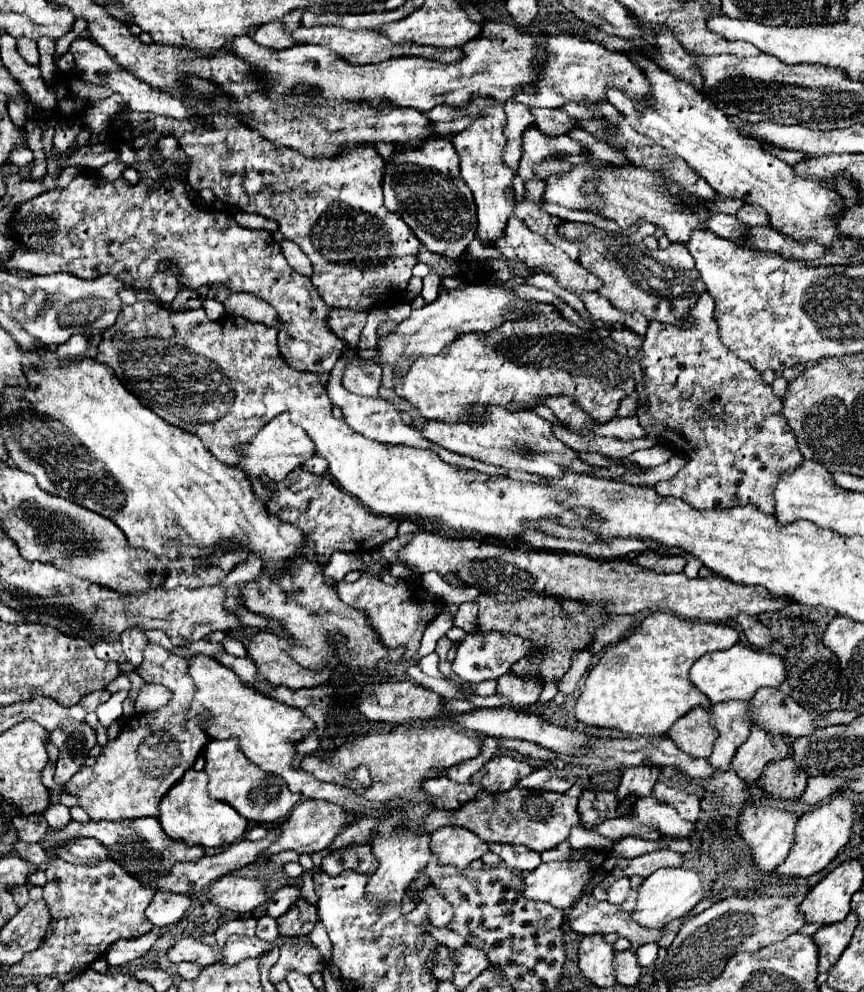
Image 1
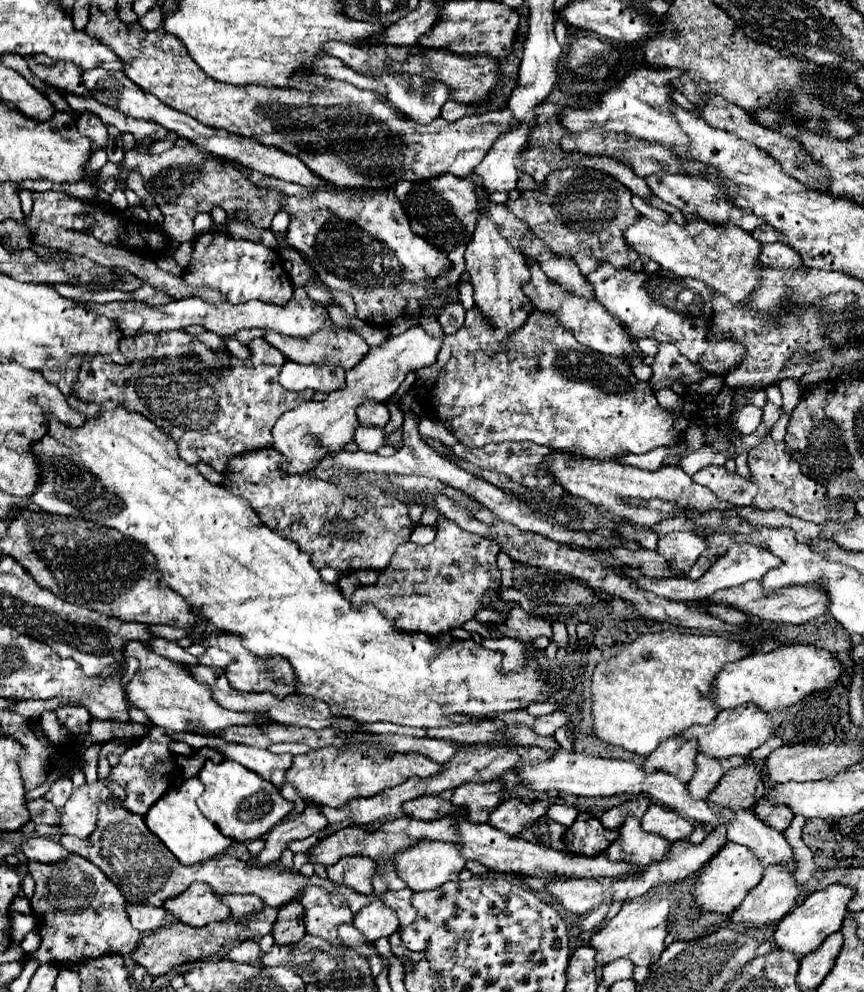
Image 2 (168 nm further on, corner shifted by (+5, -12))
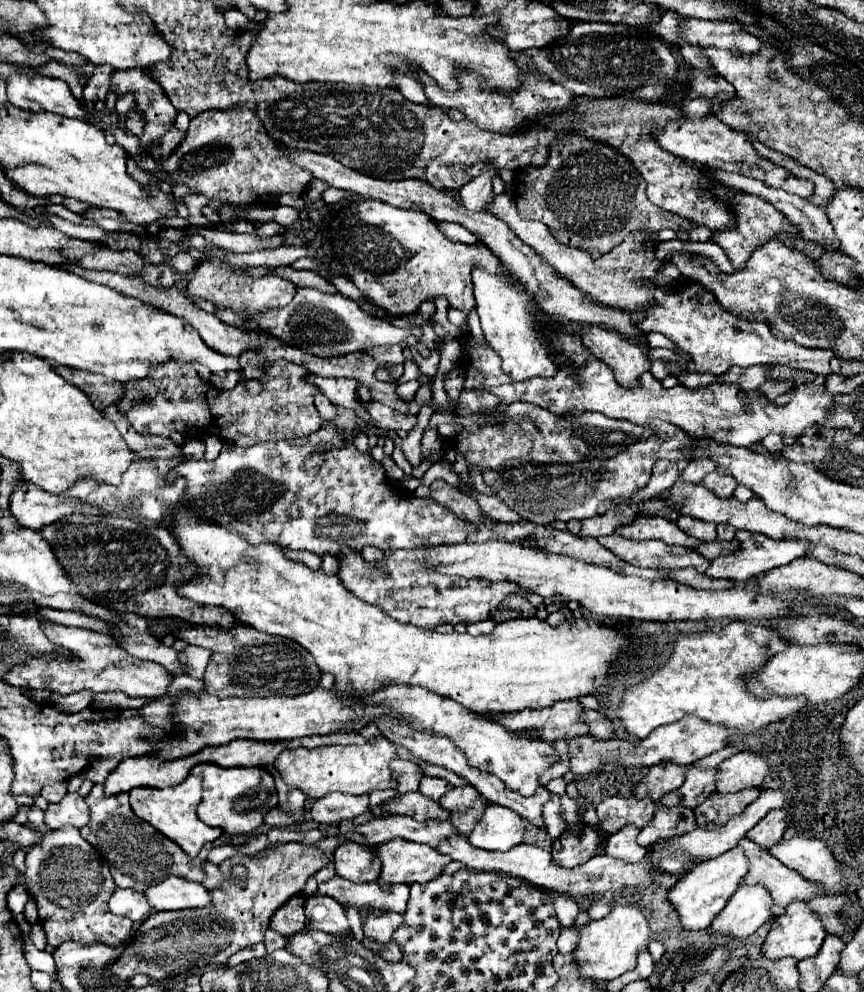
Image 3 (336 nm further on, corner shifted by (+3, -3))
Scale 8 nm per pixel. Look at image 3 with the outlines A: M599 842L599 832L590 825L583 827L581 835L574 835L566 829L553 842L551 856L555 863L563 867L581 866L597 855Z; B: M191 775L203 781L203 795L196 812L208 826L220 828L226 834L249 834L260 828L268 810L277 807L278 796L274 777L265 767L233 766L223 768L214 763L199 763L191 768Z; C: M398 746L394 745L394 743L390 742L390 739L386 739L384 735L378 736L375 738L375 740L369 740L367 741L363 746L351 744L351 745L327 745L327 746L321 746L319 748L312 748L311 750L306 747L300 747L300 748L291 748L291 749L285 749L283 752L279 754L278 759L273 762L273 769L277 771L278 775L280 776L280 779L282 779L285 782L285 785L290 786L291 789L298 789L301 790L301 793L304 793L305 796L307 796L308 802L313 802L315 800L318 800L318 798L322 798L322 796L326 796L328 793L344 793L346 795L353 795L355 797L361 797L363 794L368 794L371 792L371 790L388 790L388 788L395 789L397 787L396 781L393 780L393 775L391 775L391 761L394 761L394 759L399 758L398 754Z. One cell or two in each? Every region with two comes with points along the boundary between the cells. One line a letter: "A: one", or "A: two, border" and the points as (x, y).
A: one
B: one
C: one

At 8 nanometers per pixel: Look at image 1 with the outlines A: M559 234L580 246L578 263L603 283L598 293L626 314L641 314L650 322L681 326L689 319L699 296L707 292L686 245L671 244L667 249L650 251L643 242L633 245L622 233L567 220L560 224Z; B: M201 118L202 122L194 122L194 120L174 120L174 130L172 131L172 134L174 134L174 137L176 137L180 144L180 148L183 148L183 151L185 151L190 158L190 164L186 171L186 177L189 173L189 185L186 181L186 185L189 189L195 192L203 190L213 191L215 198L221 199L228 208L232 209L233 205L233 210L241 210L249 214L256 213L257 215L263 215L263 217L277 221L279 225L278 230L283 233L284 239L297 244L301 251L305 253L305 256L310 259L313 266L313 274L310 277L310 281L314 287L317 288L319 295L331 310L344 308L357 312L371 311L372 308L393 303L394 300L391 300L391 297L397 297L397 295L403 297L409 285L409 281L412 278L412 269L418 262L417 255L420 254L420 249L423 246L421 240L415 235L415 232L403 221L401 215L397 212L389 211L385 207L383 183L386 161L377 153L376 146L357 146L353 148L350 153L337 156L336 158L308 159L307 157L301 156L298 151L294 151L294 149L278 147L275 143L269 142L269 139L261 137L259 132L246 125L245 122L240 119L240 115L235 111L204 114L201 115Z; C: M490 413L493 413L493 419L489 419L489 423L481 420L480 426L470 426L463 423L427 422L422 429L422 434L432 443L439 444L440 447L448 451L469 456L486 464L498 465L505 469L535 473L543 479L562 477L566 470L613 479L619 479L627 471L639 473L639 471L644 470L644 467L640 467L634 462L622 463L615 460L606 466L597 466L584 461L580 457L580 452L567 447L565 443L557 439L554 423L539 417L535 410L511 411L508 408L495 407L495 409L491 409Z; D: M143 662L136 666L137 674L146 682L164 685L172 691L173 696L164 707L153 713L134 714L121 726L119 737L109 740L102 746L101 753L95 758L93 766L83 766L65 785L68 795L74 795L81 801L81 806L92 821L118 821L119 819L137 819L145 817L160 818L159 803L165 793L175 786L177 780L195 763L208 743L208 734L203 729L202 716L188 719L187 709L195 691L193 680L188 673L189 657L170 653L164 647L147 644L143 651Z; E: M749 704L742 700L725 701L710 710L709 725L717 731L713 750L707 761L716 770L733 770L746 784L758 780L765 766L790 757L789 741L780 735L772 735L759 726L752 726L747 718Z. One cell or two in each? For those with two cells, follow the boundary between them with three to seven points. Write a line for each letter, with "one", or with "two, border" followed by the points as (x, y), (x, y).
A: one
B: one
C: one
D: one
E: two, border (751, 725), (748, 736), (736, 749), (730, 760), (731, 769)

